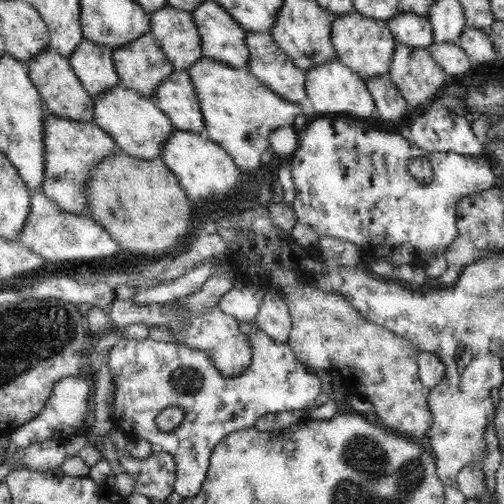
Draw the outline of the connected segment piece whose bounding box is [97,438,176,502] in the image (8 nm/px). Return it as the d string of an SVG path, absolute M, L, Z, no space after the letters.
M102 442L97 445L102 456L110 463L114 474L127 472L135 479L135 493L148 499L164 502L175 492L176 459L172 453L152 451L146 459L136 459L128 450L118 451L114 443Z

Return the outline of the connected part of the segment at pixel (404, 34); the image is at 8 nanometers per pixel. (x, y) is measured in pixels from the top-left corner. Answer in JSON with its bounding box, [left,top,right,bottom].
[387,11,435,49]

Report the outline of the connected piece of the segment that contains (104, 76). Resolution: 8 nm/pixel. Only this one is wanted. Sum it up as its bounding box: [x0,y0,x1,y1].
[68,38,121,96]

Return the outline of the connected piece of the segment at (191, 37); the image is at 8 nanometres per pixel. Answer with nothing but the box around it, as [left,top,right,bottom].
[150,4,203,71]

